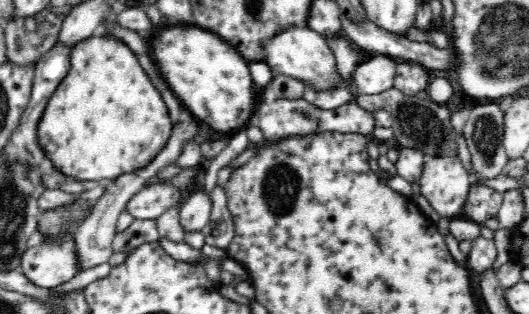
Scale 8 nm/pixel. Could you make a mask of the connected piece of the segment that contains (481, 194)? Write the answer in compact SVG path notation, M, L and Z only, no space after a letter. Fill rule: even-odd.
M474 183L470 187L464 211L472 222L482 224L488 221L488 219L497 219L502 203L502 192Z

